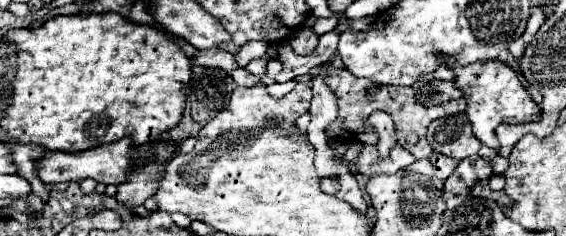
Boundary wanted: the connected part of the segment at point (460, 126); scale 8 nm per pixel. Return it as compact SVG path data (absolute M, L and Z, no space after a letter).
M463 112L461 114L455 114L455 132L451 132L447 136L447 142L443 142L443 144L431 142L431 144L433 144L433 150L435 152L441 152L441 154L451 156L455 160L473 156L481 148L481 142L473 136L471 122L467 120L467 116Z

